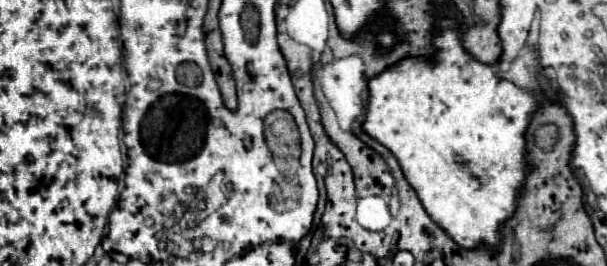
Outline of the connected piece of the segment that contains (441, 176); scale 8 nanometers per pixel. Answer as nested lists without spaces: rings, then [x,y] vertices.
[[[444,20],[444,28],[440,28],[434,38],[438,48],[436,60],[408,58],[372,78],[368,82],[370,102],[364,130],[400,160],[404,176],[408,176],[426,212],[456,240],[456,244],[462,248],[484,244],[496,250],[500,244],[500,226],[516,210],[518,188],[526,176],[524,132],[528,116],[534,112],[534,102],[530,94],[524,94],[524,90],[502,78],[500,72],[510,68],[510,60],[508,64],[500,60],[500,64],[494,66],[480,64],[460,48],[458,38],[456,24]]]

